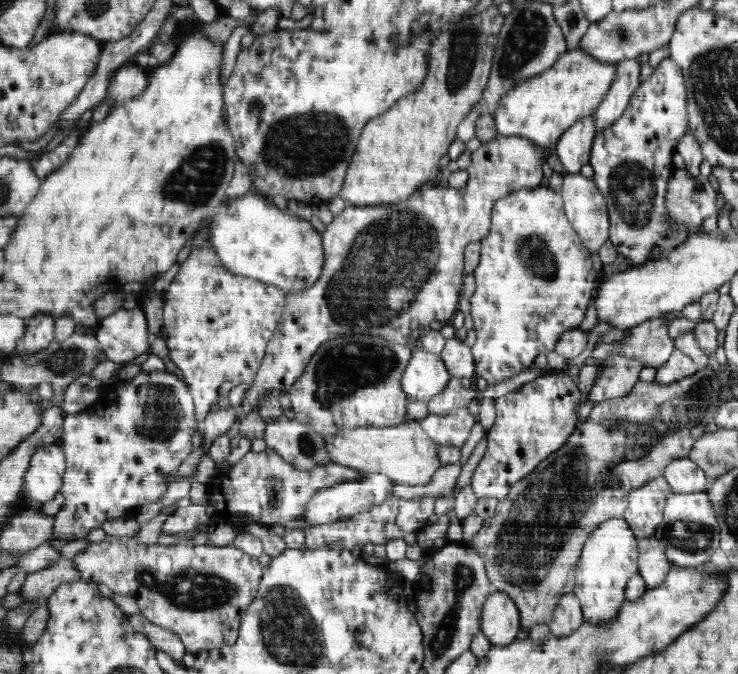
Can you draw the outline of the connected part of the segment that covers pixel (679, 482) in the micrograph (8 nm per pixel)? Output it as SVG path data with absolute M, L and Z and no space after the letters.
M689 457L673 460L666 466L663 476L668 481L673 493L706 491L707 476Z

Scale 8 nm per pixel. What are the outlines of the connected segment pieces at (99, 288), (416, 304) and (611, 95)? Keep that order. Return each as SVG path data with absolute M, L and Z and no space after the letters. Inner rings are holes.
M186 32L183 34L182 44L177 47L176 54L171 56L168 64L158 68L152 76L149 76L150 84L146 84L146 90L142 92L142 96L114 103L103 121L89 124L80 133L80 140L74 148L74 152L68 156L68 160L58 170L42 179L37 196L30 201L26 212L19 217L20 222L16 226L16 232L10 235L3 246L5 265L1 279L18 285L18 295L20 295L16 300L4 301L1 308L3 312L24 317L26 324L38 312L52 313L55 319L65 314L65 316L71 316L75 324L91 326L92 334L94 334L100 322L92 308L97 298L112 290L130 288L134 284L153 281L166 272L172 264L176 263L178 252L192 238L191 234L198 231L202 221L215 212L215 208L220 206L220 202L224 202L226 189L233 178L234 158L236 158L237 151L234 150L236 146L233 133L228 132L226 124L222 122L222 110L224 110L222 91L224 88L220 90L222 86L218 82L218 72L220 72L220 62L222 62L222 46L208 42L208 38L204 38L200 32L192 32L192 34Z
M498 135L494 140L482 142L480 148L471 154L471 164L467 168L468 183L463 190L443 190L436 183L425 185L406 201L375 206L352 206L346 204L344 210L327 222L322 235L322 274L311 288L287 292L284 312L280 317L274 334L266 347L253 383L246 390L239 407L220 408L210 411L204 418L204 436L201 445L193 448L185 458L185 462L172 474L171 482L180 478L192 479L200 466L204 452L214 442L214 438L226 435L236 422L241 422L252 410L260 405L266 392L283 392L290 388L301 373L311 356L324 342L336 336L352 334L380 336L408 344L410 331L431 322L451 324L452 316L458 311L460 291L464 270L464 248L468 242L479 242L490 233L491 213L494 203L504 196L523 189L536 189L545 184L542 166L545 163L542 148L531 140L522 137Z
M626 59L617 64L614 80L595 110L596 133L602 132L607 125L614 124L614 120L622 116L640 83L640 65L636 59Z

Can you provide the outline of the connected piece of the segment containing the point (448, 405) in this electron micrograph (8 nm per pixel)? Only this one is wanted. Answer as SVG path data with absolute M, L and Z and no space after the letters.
M451 377L446 388L429 400L428 412L439 416L450 416L455 411L470 406L473 398L480 398L476 387L466 389L462 386L461 379Z

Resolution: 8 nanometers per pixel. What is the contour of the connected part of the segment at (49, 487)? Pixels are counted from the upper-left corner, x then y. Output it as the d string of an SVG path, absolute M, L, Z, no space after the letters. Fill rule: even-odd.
M60 443L39 446L31 456L23 482L23 494L34 502L52 500L63 485L66 459Z

